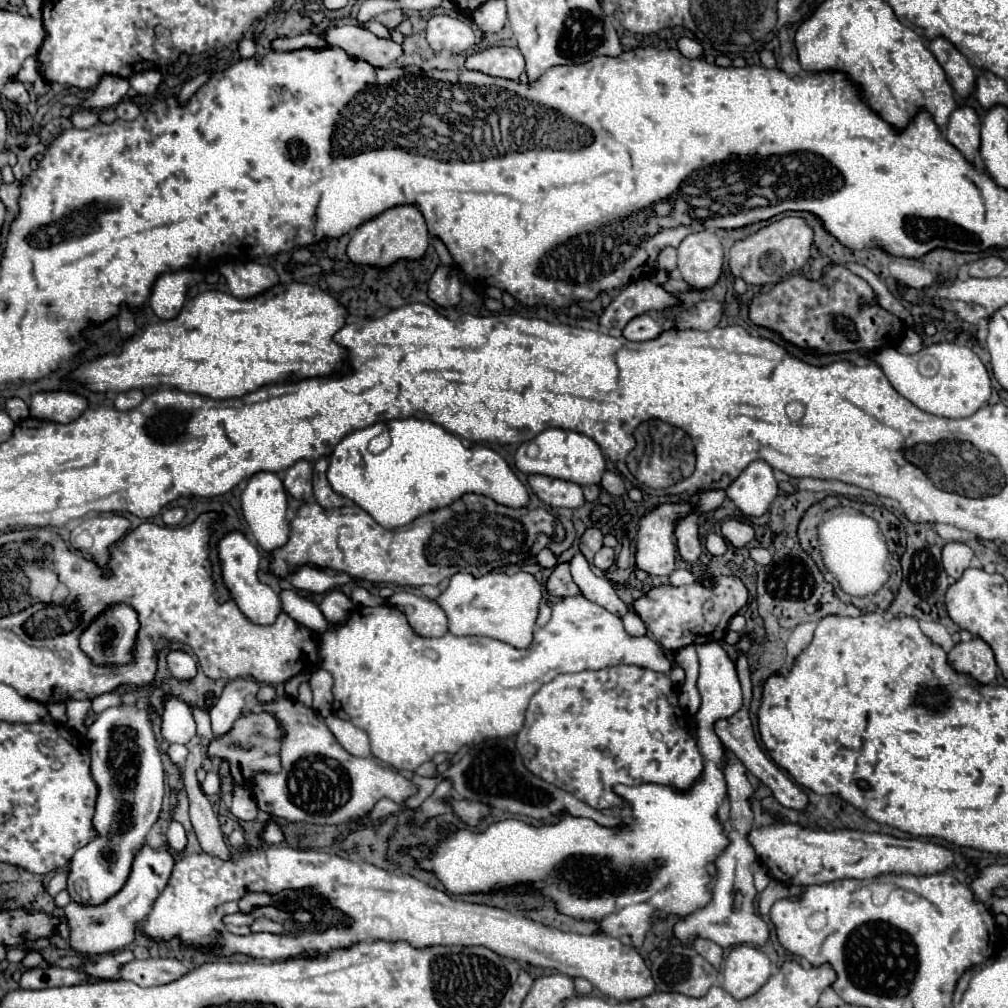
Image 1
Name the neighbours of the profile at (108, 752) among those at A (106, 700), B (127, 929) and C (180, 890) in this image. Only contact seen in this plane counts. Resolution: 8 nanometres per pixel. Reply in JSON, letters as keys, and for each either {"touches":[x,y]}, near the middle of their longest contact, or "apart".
{"A":{"touches":[108,708]},"B":{"touches":[113,894]},"C":"apart"}

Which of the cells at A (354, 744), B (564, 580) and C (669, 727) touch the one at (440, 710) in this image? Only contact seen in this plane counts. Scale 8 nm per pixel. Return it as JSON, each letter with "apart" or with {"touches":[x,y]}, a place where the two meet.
{"A":{"touches":[358,728]},"B":{"touches":[569,596]},"C":{"touches":[585,670]}}

